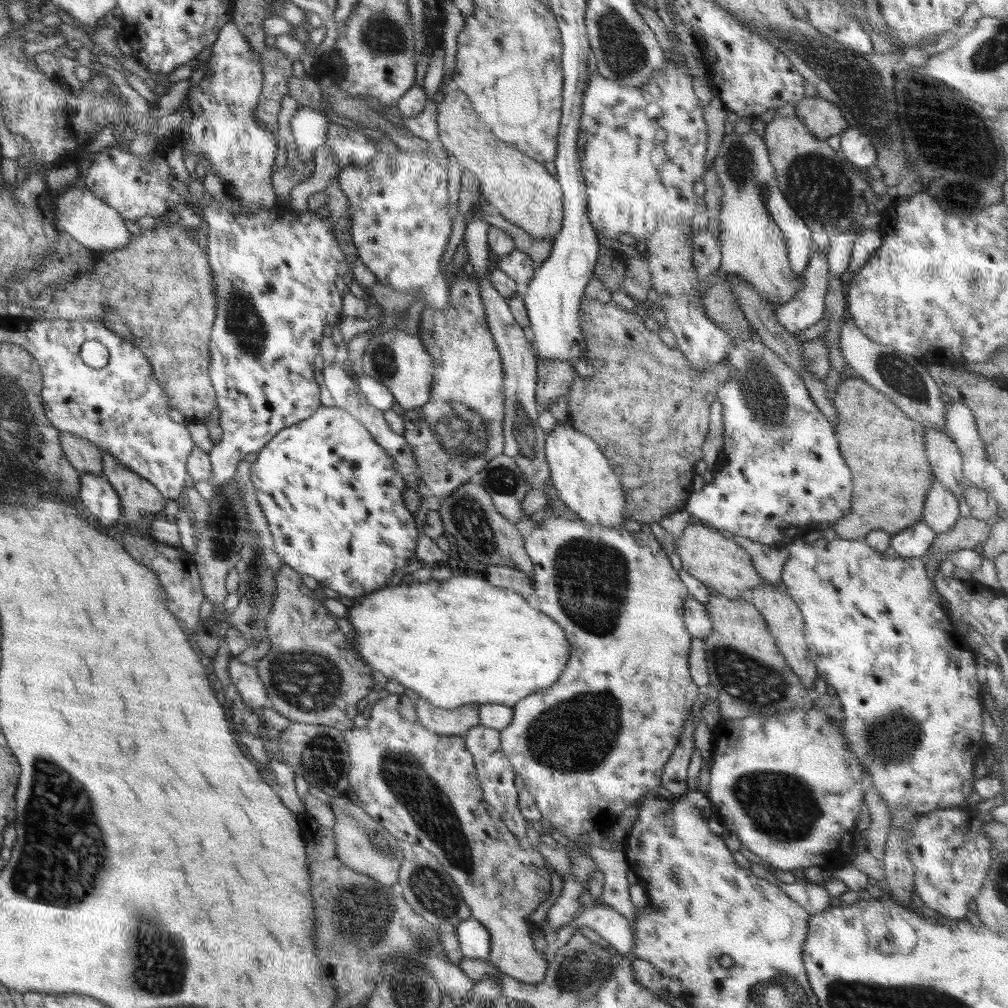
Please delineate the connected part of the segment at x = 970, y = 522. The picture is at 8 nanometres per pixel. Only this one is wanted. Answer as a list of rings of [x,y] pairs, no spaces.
[[[972,516],[960,517],[950,531],[936,535],[932,545],[923,556],[923,562],[925,563],[925,558],[928,556],[934,562],[940,562],[950,552],[962,549],[979,549],[980,545],[990,535],[991,523],[978,520]]]

